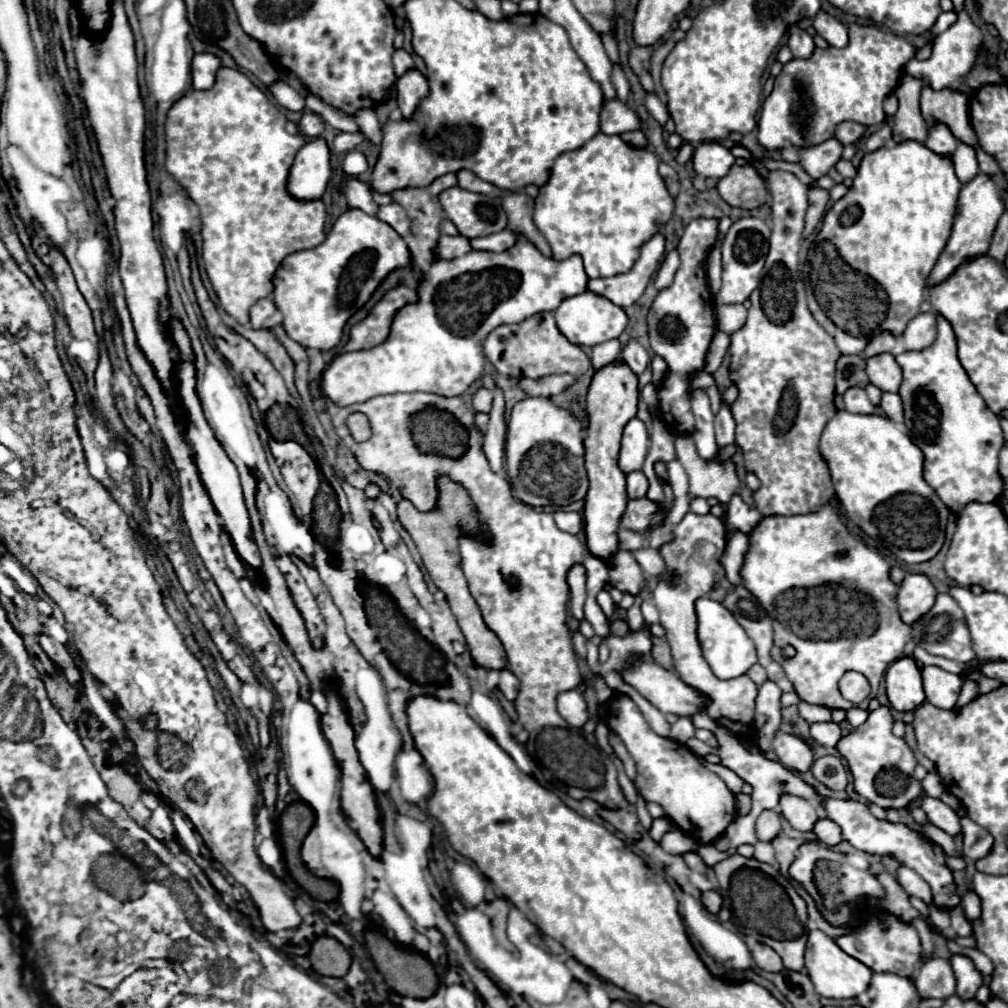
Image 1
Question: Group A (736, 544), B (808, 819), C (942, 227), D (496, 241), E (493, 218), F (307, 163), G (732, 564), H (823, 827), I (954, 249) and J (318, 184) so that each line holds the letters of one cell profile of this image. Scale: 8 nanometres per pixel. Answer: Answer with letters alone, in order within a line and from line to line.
A G
B
C
D
E
F J
H
I

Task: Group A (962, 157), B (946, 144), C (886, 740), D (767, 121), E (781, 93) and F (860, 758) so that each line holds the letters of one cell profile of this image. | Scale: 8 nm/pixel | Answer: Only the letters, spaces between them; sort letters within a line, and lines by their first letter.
A
B
C F
D E

